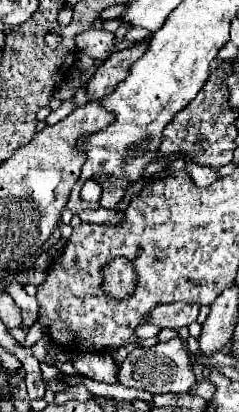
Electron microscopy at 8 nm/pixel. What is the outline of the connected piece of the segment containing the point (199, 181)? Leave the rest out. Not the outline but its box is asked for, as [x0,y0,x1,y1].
[185,160,219,188]

